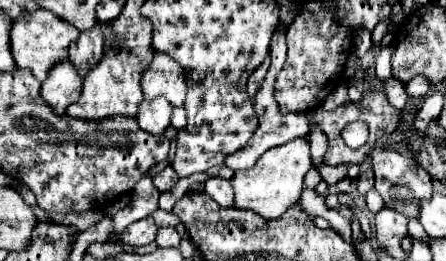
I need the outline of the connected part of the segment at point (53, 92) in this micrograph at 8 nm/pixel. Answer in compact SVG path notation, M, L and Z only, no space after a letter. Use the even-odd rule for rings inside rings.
M70 59L60 61L50 69L46 81L42 81L42 99L56 109L58 115L66 111L66 107L74 101L78 101L78 95L82 91L82 77L74 65L70 65Z

